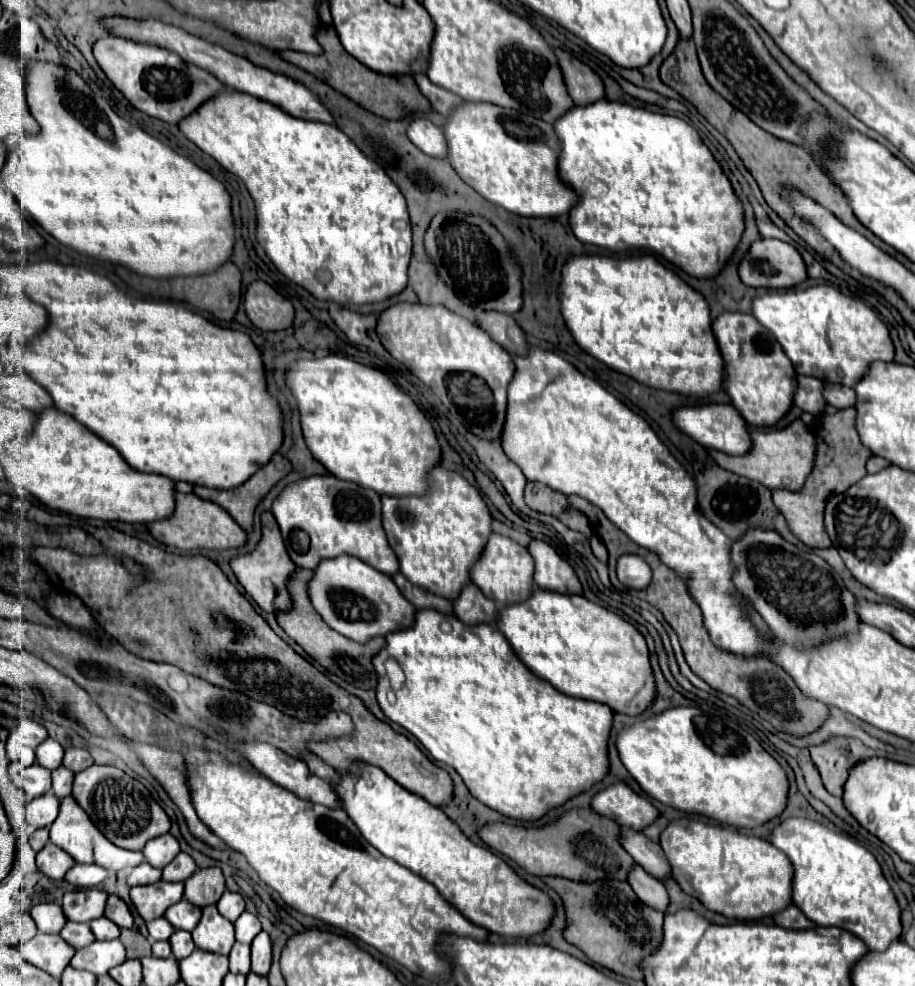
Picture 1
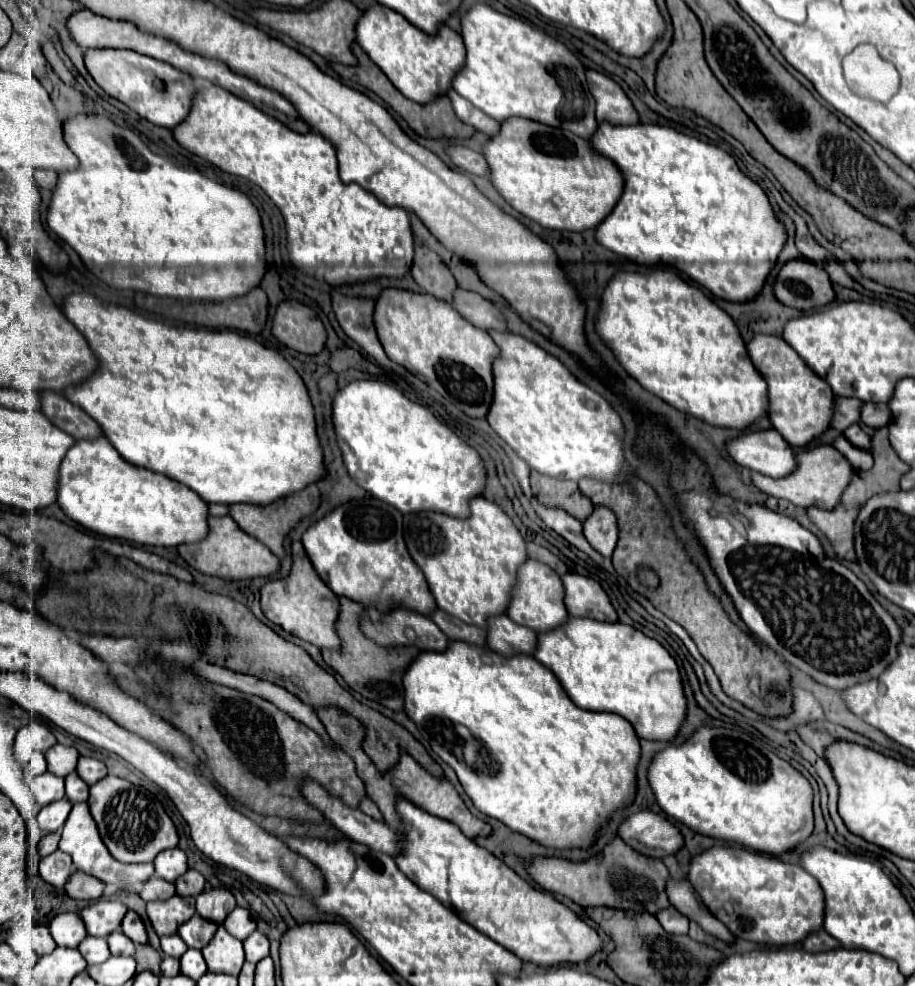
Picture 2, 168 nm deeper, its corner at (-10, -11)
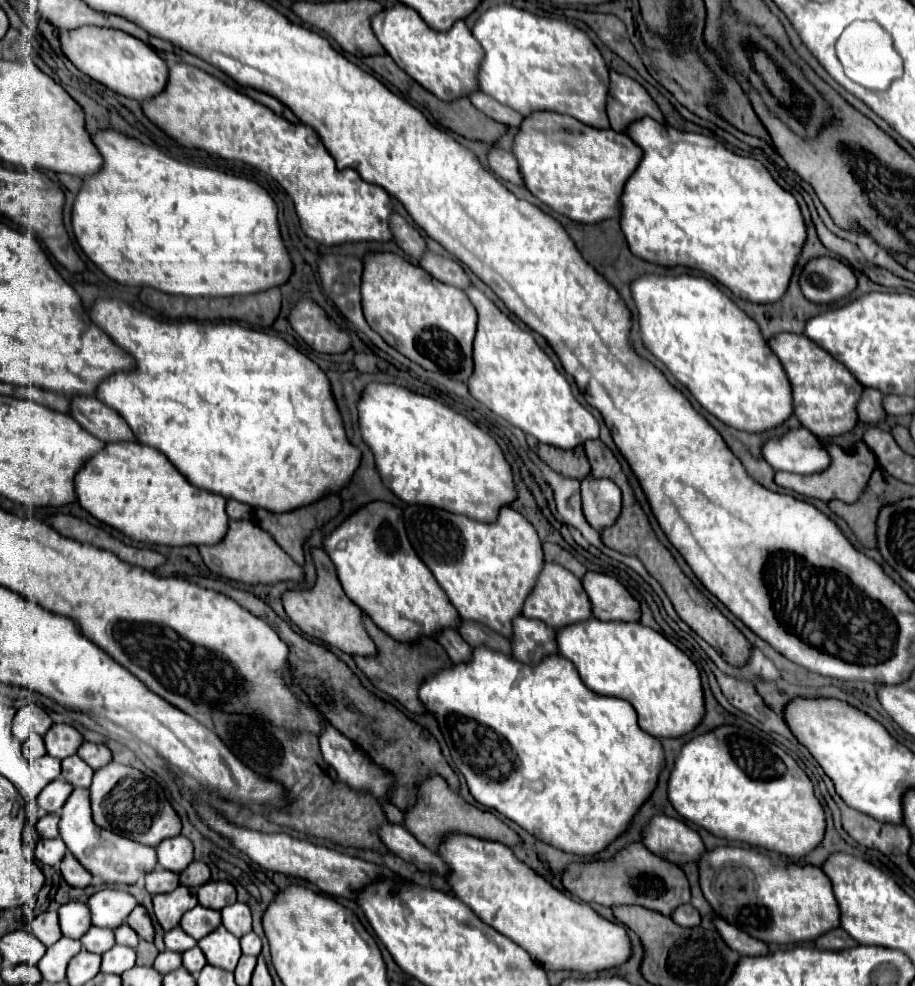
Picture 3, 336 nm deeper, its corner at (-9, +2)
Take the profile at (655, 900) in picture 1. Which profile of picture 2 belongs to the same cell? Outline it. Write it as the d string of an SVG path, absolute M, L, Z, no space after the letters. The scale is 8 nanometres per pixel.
M668 905L664 909L660 909L660 913L656 913L656 919L660 921L660 925L674 935L684 935L688 933L688 917L684 917L676 907Z

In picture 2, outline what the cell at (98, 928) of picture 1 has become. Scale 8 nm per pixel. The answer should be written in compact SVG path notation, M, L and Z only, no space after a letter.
M122 931L112 933L108 937L108 945L112 955L134 955L134 943L128 937L124 937Z

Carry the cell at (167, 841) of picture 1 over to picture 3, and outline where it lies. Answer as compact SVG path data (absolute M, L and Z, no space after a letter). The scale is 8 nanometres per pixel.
M173 836L157 846L159 864L171 872L183 872L193 862L193 844L185 836Z

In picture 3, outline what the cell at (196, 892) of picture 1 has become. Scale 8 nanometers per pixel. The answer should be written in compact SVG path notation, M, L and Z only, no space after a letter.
M211 880L197 890L197 896L199 896L201 906L211 908L211 910L221 910L235 902L235 888L233 884L225 880L219 880L219 882Z

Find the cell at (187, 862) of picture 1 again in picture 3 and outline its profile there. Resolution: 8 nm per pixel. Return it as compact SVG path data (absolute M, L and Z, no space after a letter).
M191 862L181 874L181 884L187 886L187 888L199 888L203 886L205 882L209 882L211 874L209 874L209 868L205 862Z

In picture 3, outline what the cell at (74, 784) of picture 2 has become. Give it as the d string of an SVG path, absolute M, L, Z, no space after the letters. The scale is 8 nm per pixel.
M67 756L65 760L61 760L61 778L67 780L71 786L89 788L93 772L95 770L91 770L91 766L85 764L79 756Z

